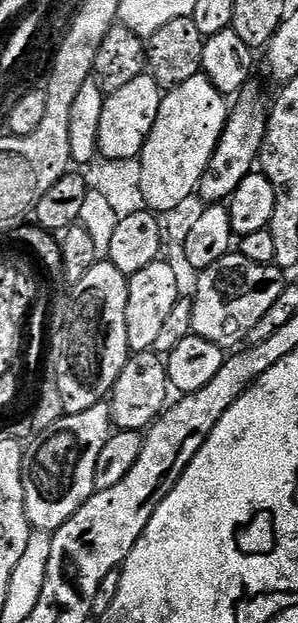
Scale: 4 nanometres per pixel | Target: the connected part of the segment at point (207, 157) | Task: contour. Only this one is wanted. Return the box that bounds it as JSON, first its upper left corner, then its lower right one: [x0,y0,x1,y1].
[140,73,229,213]

